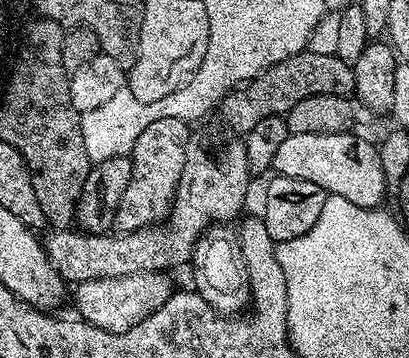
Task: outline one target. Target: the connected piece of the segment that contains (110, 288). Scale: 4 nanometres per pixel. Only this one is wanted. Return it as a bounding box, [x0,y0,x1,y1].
[73,272,173,333]

